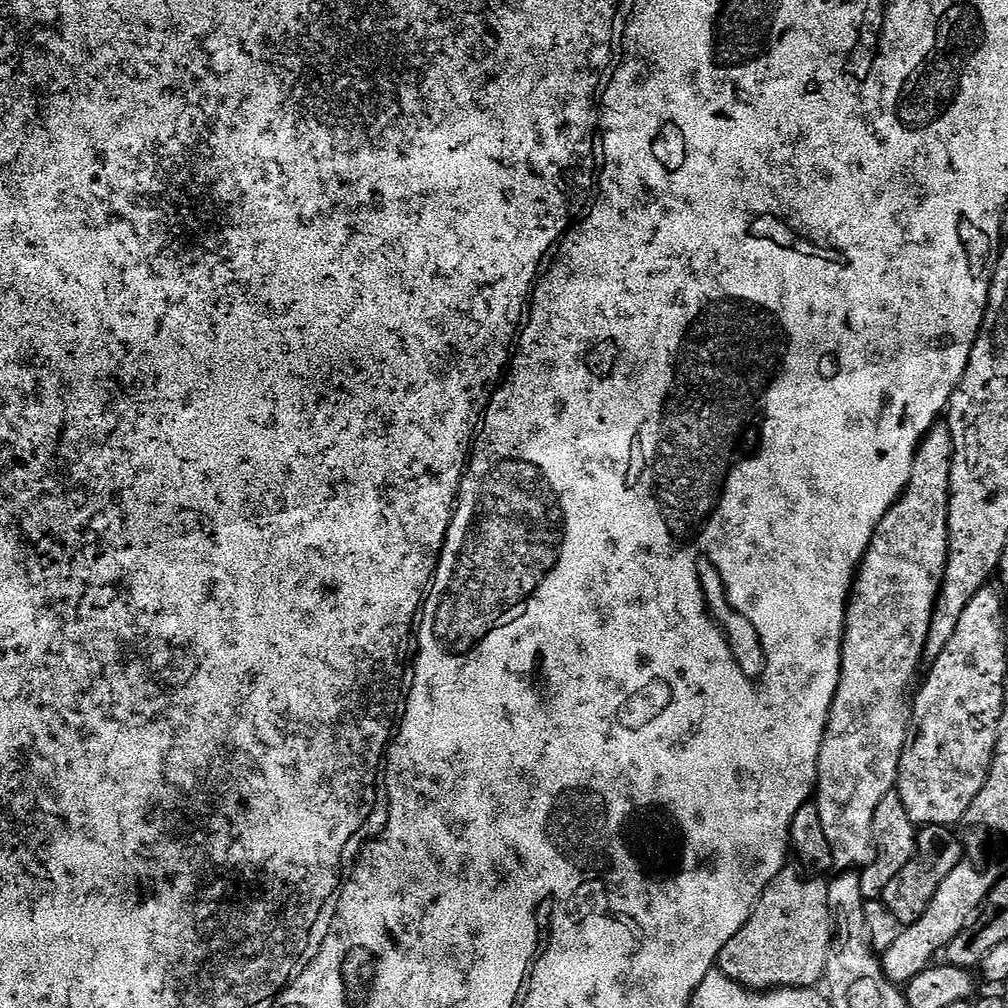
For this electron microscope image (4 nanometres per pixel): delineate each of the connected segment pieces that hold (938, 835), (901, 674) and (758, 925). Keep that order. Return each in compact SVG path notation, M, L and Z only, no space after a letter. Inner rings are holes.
M933 824L923 825L916 833L916 853L888 879L888 883L883 885L882 899L884 905L898 918L902 926L907 926L918 922L922 914L934 902L934 894L938 894L938 886L942 886L943 880L950 875L950 870L958 866L958 862L964 857L964 851L960 845L960 837L949 826L934 826Z
M937 422L916 449L910 482L877 526L864 561L857 568L856 578L852 582L848 609L844 615L840 681L830 706L826 734L822 738L814 793L814 802L822 818L822 830L826 830L826 842L830 842L833 865L840 870L864 870L876 861L876 839L872 829L874 810L878 810L878 802L882 802L882 798L886 798L886 794L896 787L898 766L910 735L912 679L924 660L932 607L940 593L940 583L948 561L951 469L952 435L947 423Z
M785 866L770 881L752 907L746 926L722 946L719 971L744 988L816 988L824 979L834 931L828 885L823 879L809 878L793 868Z

